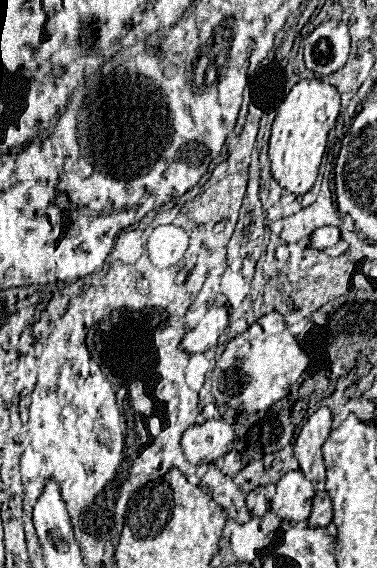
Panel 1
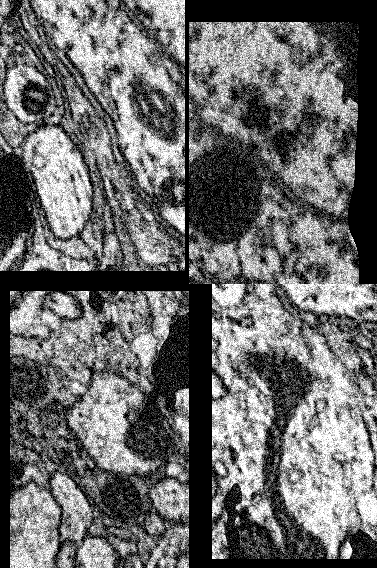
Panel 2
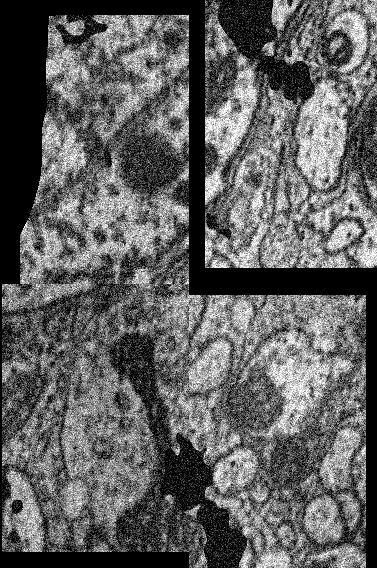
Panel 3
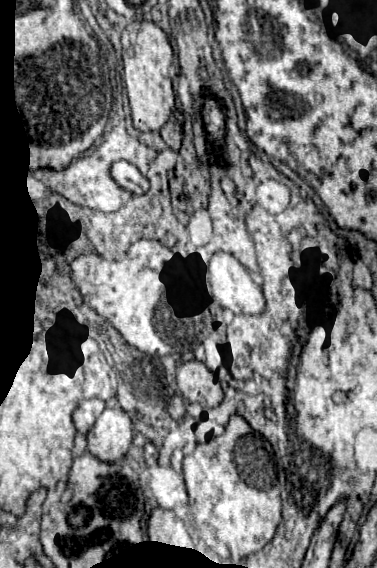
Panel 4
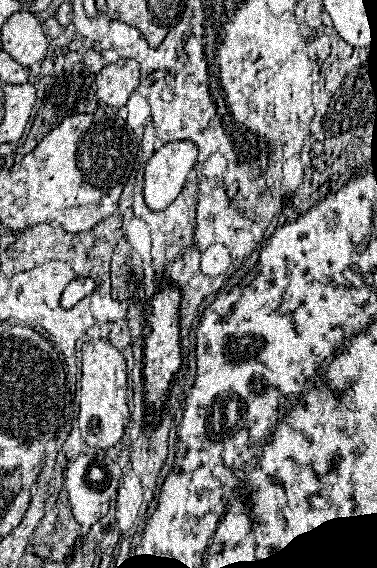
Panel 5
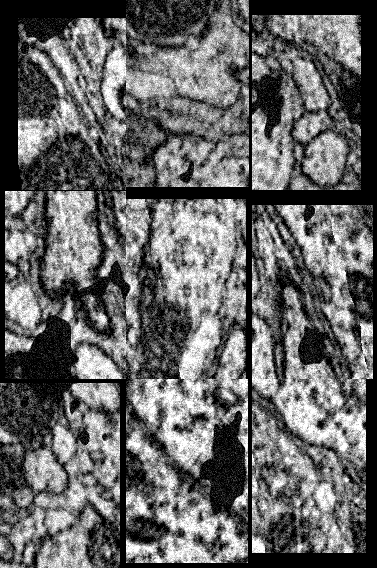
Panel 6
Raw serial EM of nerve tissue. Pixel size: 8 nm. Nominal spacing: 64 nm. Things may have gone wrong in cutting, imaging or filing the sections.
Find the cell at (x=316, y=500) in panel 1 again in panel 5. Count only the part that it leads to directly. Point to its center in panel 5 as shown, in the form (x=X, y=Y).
(x=11, y=72)

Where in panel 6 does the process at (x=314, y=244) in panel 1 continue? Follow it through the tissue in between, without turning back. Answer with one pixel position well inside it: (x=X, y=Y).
(x=9, y=272)

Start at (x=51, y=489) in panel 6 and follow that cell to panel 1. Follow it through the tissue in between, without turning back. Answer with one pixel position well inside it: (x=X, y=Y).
(x=202, y=445)

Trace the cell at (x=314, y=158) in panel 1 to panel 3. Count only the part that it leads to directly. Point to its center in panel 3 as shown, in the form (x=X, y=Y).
(x=319, y=132)

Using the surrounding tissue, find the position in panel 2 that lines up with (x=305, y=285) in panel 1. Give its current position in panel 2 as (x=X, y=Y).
(x=74, y=347)

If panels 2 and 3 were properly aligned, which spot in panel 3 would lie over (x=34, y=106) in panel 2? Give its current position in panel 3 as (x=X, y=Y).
(x=339, y=53)

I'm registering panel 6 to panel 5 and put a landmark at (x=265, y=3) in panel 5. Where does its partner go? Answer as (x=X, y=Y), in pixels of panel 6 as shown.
(x=196, y=313)

